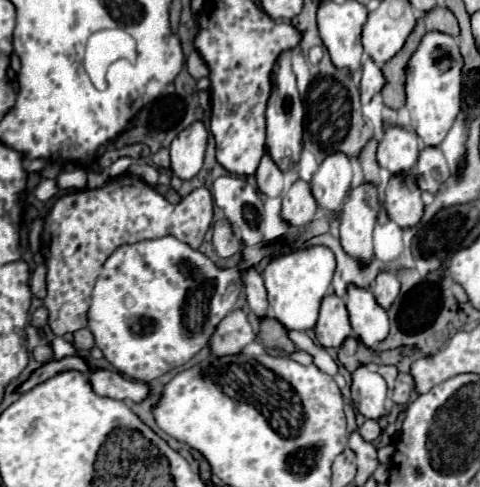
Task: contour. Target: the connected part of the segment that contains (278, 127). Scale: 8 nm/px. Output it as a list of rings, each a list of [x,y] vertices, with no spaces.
[[[283,51],[277,57],[277,63],[271,73],[273,89],[267,103],[267,149],[273,161],[285,171],[293,161],[297,161],[301,151],[301,133],[303,133],[303,105],[295,85],[295,73],[291,71],[291,51]]]

